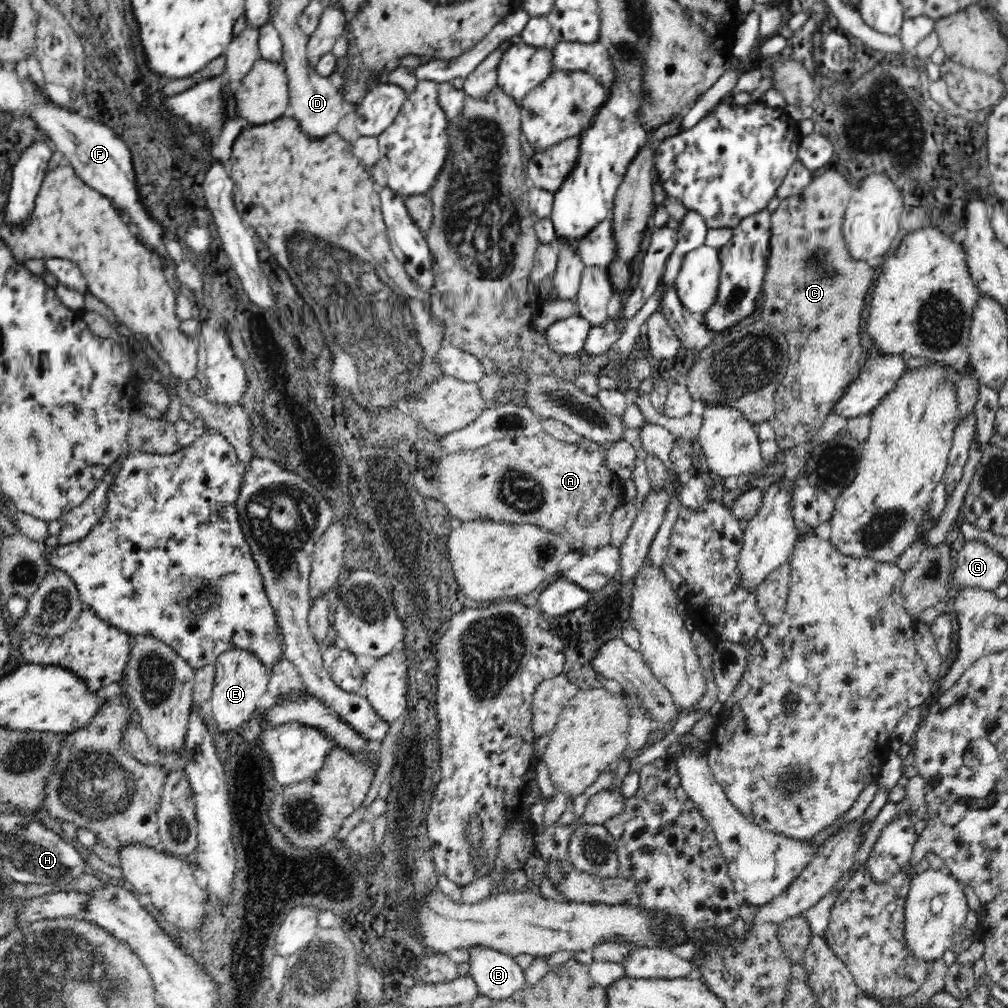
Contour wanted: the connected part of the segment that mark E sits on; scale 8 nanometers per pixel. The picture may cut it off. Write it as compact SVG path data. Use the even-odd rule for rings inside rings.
M227 651L216 660L216 676L210 697L212 720L220 732L230 732L258 718L258 702L268 692L269 671L248 651Z

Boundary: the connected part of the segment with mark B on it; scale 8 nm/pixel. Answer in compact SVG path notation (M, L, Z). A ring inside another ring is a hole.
M474 945L467 948L468 975L474 979L480 995L507 999L525 984L522 968L508 953Z

